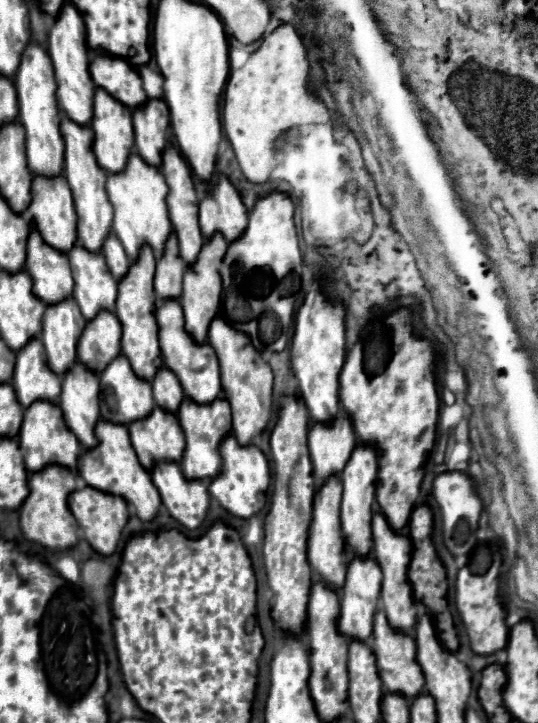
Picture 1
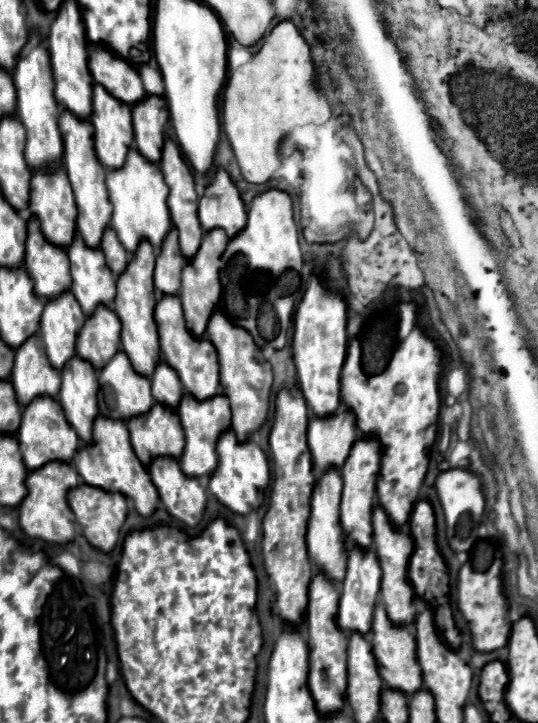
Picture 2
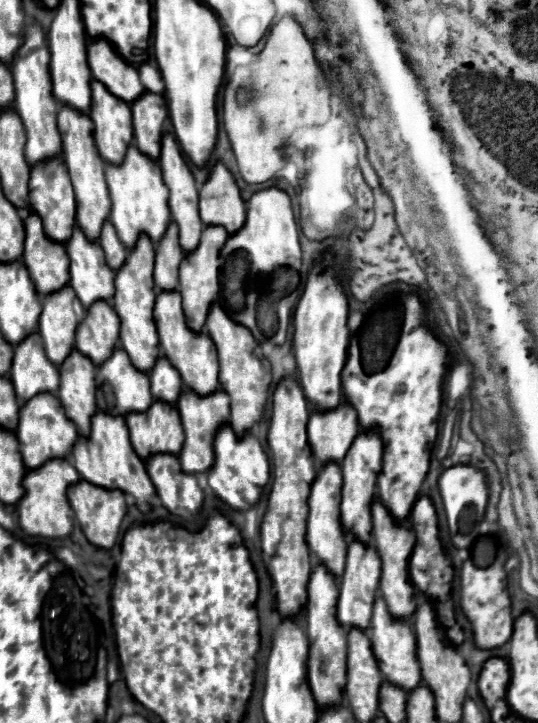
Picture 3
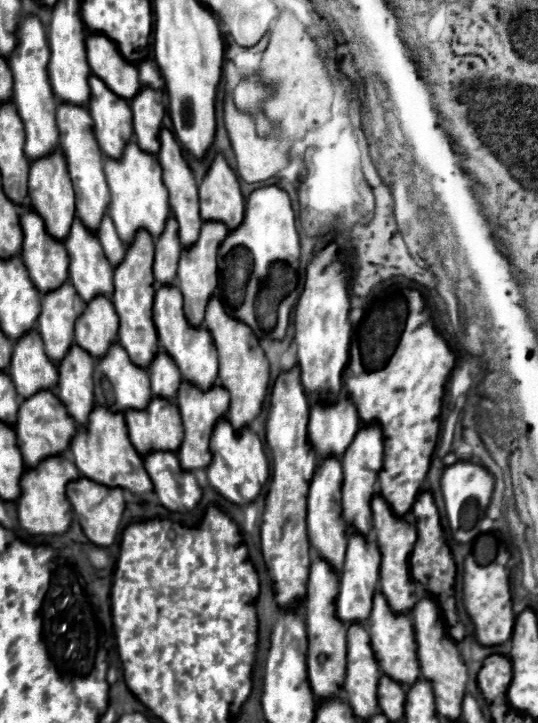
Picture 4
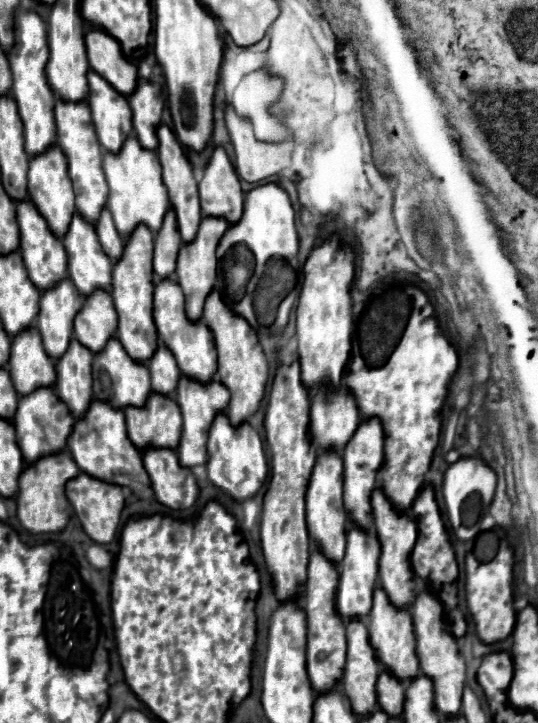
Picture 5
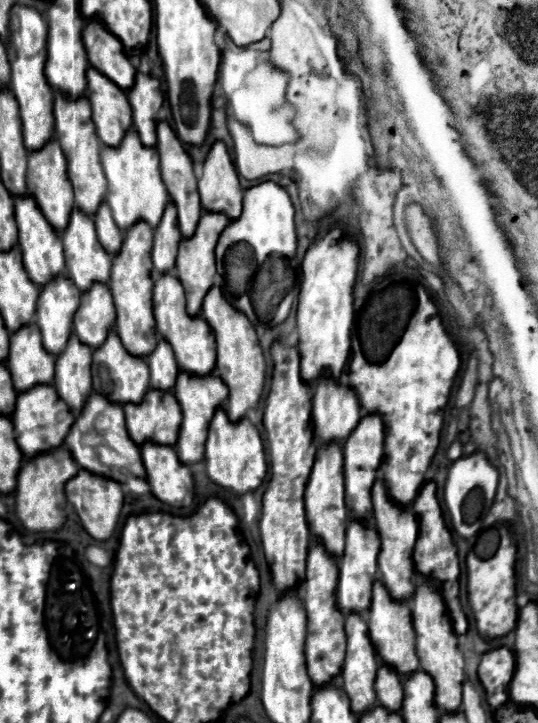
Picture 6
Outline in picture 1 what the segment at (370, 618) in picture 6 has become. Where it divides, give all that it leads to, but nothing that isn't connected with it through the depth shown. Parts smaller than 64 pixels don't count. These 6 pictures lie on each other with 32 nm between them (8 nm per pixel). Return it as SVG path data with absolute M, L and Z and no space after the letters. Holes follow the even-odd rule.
M382 608L376 610L370 640L372 640L370 646L372 646L372 652L376 656L376 666L378 666L378 674L382 678L384 690L400 692L408 700L414 698L416 694L420 694L424 690L424 674L420 672L420 664L416 664L416 642L414 642L414 638L410 634L404 636L404 632L396 632L388 624L388 618L384 616Z

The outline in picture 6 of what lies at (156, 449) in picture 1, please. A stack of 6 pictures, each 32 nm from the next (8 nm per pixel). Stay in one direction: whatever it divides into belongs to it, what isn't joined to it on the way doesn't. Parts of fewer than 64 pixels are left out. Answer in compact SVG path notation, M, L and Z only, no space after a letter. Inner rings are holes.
M148 388L148 396L140 404L126 404L126 428L130 438L140 446L144 440L174 446L182 410L176 396L168 390Z

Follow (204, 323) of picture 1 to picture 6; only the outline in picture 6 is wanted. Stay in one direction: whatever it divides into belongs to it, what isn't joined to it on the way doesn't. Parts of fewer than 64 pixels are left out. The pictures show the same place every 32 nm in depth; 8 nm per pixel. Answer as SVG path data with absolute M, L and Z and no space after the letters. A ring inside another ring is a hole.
M204 212L200 214L196 232L192 238L180 238L180 248L178 248L178 256L176 256L176 276L180 278L182 286L184 286L184 294L186 294L186 310L188 314L200 314L202 310L202 300L206 296L206 292L210 290L210 286L214 284L216 278L216 256L214 256L214 248L218 242L220 232L228 226L228 216L224 216L222 212Z

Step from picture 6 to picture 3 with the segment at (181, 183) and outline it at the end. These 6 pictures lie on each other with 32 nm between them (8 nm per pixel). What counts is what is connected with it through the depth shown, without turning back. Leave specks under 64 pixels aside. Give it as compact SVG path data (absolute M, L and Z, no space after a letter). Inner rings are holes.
M170 132L162 134L162 150L160 150L160 168L162 168L162 178L164 184L170 190L170 198L168 198L168 206L170 206L170 214L172 220L178 224L180 230L180 246L184 252L192 252L198 242L200 242L200 232L202 232L202 220L198 214L198 190L196 190L196 182L194 176L182 156L182 150L178 146L178 142L174 140L174 136Z

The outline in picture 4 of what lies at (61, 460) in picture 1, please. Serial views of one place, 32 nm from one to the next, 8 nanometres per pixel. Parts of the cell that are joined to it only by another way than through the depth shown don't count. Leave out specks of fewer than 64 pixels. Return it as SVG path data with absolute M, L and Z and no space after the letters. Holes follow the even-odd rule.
M36 392L32 400L22 400L22 404L18 406L14 430L26 466L36 466L40 460L58 456L68 450L68 444L76 432L76 422L68 416L66 406L58 400L54 392Z

